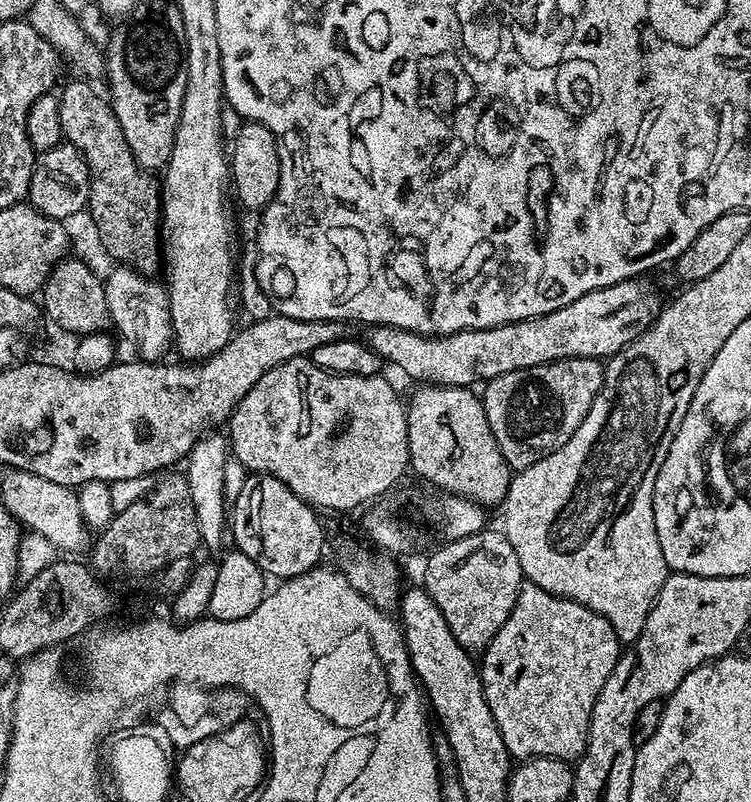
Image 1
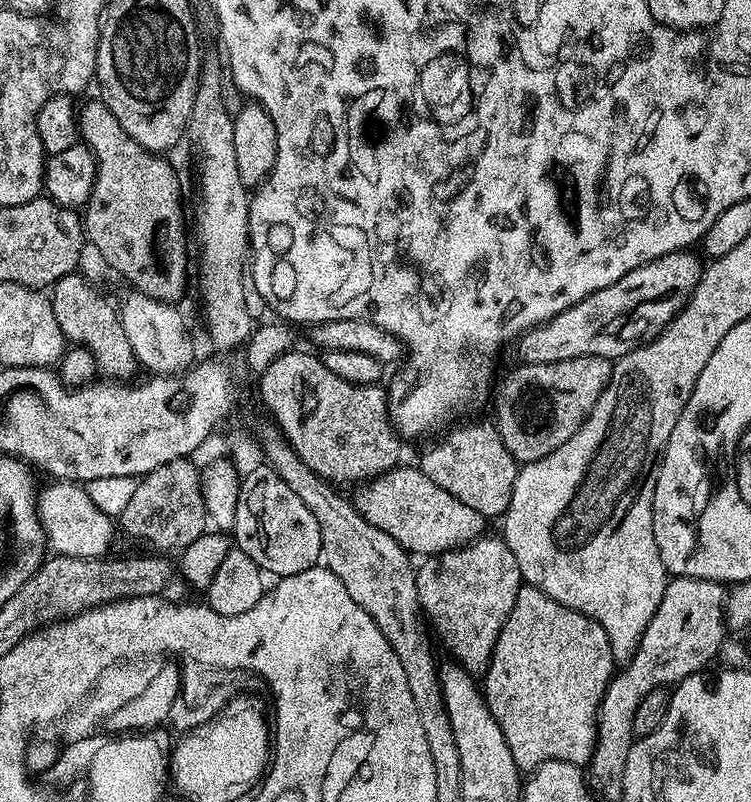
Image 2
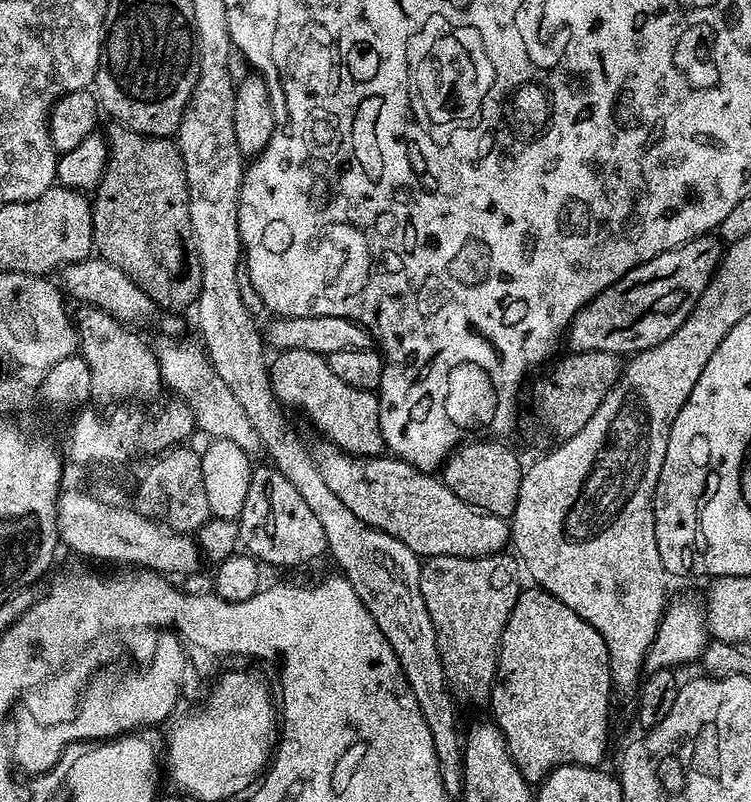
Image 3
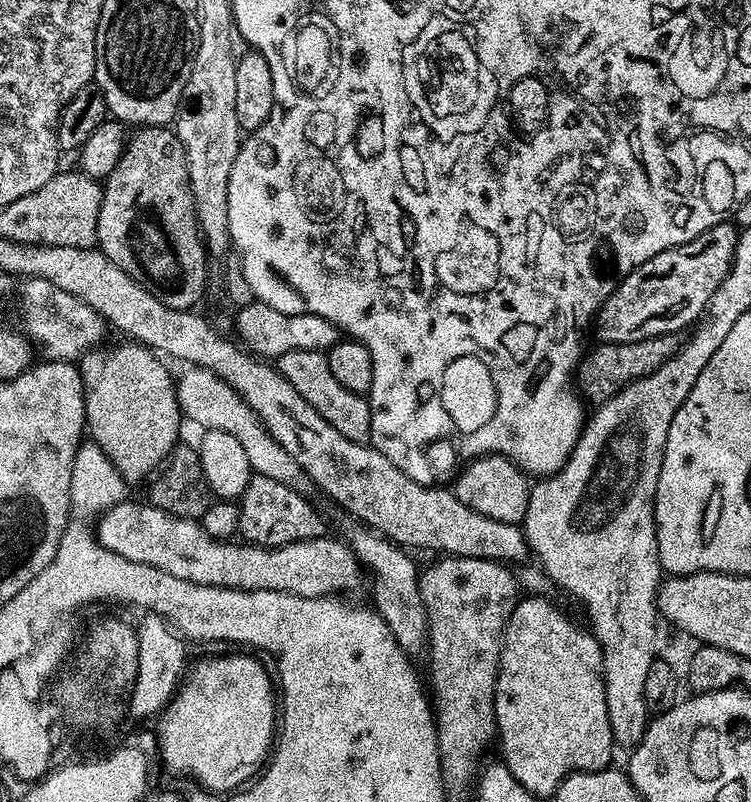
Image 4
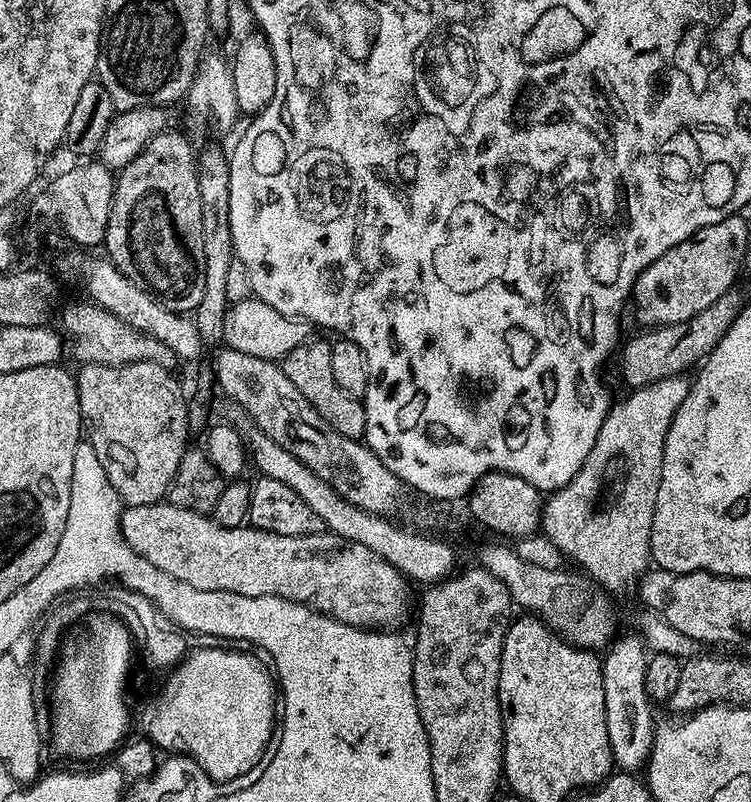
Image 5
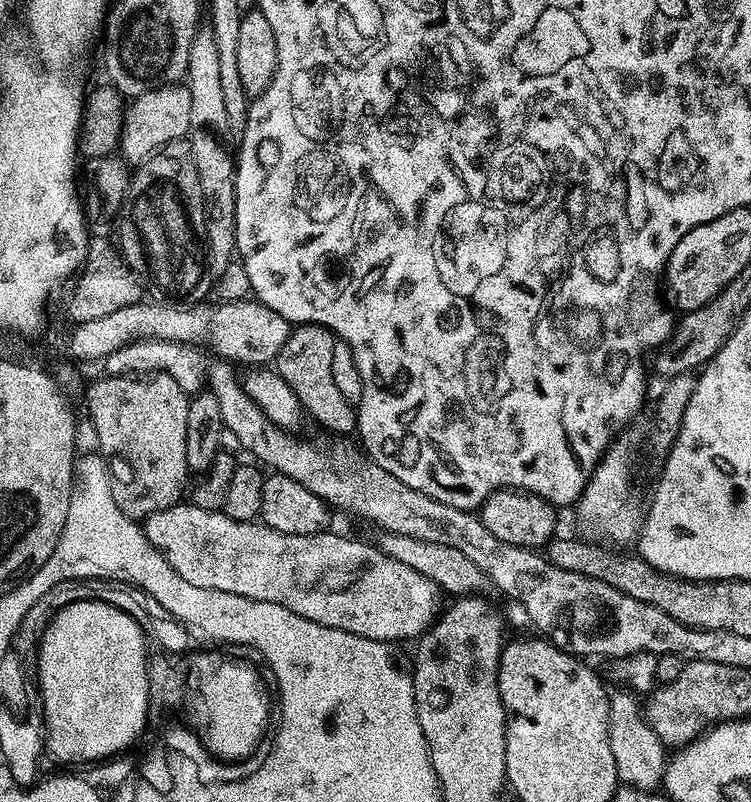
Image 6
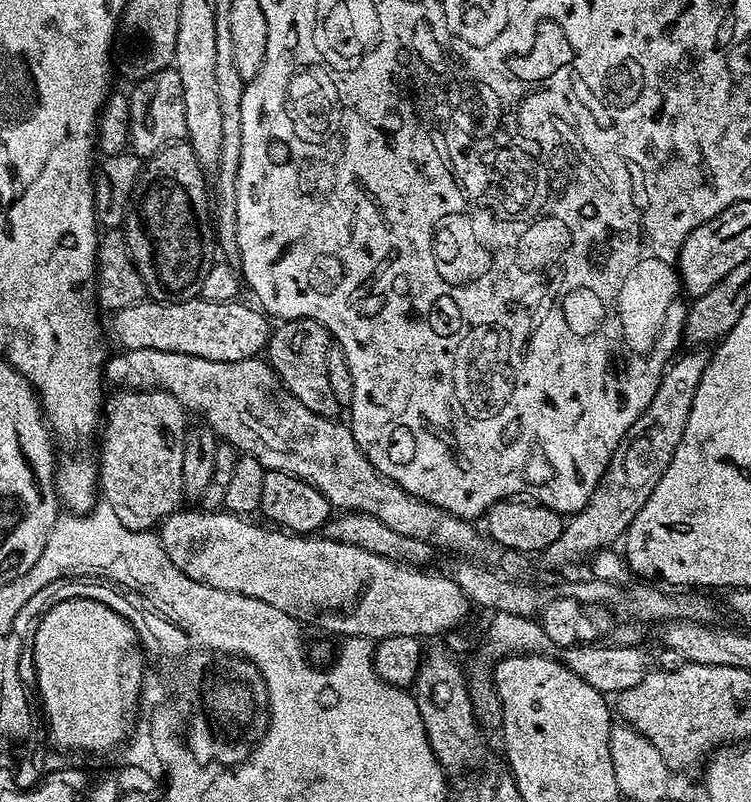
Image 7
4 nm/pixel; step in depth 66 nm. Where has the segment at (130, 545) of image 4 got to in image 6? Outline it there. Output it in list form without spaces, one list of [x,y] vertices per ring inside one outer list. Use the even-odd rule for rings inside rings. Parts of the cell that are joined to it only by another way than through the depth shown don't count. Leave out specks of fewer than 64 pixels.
[[[181,502],[170,506],[166,510],[158,510],[158,514],[150,514],[142,522],[142,529],[148,541],[151,542],[157,551],[163,554],[166,562],[176,571],[186,584],[190,586],[202,586],[206,590],[222,590],[226,594],[238,594],[242,598],[250,598],[258,602],[274,602],[286,606],[286,610],[294,610],[294,614],[302,614],[302,618],[310,618],[322,626],[330,626],[334,630],[346,630],[350,634],[358,634],[362,638],[371,640],[382,640],[393,642],[392,640],[415,641],[424,635],[431,628],[436,617],[442,611],[442,593],[440,587],[430,578],[418,574],[418,570],[410,570],[410,566],[403,565],[396,558],[390,558],[375,543],[367,544],[364,540],[351,540],[348,536],[339,536],[333,530],[325,530],[313,536],[299,536],[298,534],[282,534],[278,530],[268,528],[263,522],[253,522],[251,520],[235,520],[226,515],[224,511],[211,512],[202,510],[197,504],[191,502]]]

